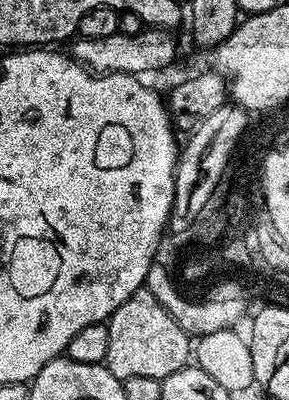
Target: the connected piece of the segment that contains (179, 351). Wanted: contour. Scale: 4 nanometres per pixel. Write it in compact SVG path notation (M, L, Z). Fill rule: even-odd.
M147 289L135 291L125 303L118 305L116 312L106 322L110 333L110 349L106 349L104 363L110 369L110 373L114 373L116 379L123 381L130 377L154 377L162 381L170 377L170 373L178 373L178 369L189 366L190 336L188 332L180 328L178 321L161 305L158 297L154 297L154 293Z

